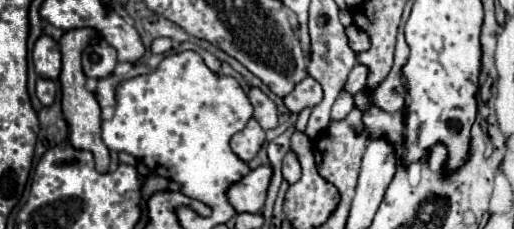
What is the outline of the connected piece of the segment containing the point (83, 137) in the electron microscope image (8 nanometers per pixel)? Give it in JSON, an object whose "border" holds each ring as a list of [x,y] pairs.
{"border":[[[73,29],[73,31],[67,31],[61,37],[59,45],[61,45],[61,55],[63,55],[63,71],[61,71],[59,83],[61,83],[61,93],[63,93],[63,113],[65,113],[65,119],[69,121],[71,145],[75,149],[91,151],[93,157],[95,157],[97,171],[107,173],[107,169],[109,169],[109,149],[101,141],[101,109],[99,109],[99,103],[97,103],[95,95],[85,89],[85,73],[81,69],[81,53],[83,53],[83,49],[87,47],[87,43],[93,35],[95,35],[93,29]]]}

